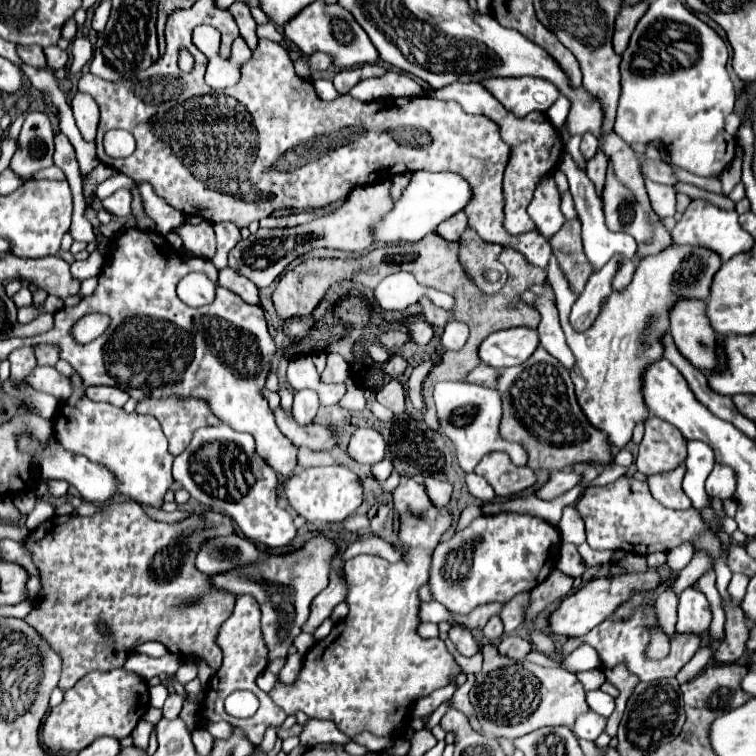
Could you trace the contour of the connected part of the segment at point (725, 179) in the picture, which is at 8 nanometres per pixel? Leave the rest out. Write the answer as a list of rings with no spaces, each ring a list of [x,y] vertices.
[[[738,157],[728,165],[728,169],[724,169],[724,173],[722,173],[722,187],[724,187],[726,195],[740,181],[740,169],[742,169],[742,159],[738,159]]]

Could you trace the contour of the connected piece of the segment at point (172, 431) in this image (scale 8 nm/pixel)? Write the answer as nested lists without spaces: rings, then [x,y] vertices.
[[[148,397],[136,405],[136,413],[146,413],[160,421],[164,435],[168,437],[168,449],[172,455],[178,455],[184,451],[184,447],[188,447],[196,429],[220,425],[220,421],[210,413],[208,405],[192,397]]]

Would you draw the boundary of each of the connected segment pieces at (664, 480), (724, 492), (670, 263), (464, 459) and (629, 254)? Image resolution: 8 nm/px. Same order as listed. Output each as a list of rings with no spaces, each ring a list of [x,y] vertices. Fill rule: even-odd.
[[[682,464],[673,471],[648,476],[648,485],[654,499],[658,499],[664,507],[670,509],[690,509],[692,501],[688,501],[682,491],[682,477],[685,472],[686,466]]]
[[[714,463],[712,473],[706,479],[706,493],[710,497],[718,497],[718,499],[730,499],[734,497],[736,491],[736,473],[732,473],[732,469],[728,469],[726,465]]]
[[[672,245],[666,251],[644,257],[634,273],[632,283],[608,297],[606,307],[594,321],[592,329],[576,333],[568,323],[568,315],[560,315],[568,347],[576,357],[570,375],[576,385],[576,397],[588,421],[608,433],[610,443],[626,447],[632,439],[632,429],[638,421],[648,419],[648,409],[642,401],[642,373],[646,365],[662,357],[662,333],[668,331],[668,311],[682,299],[710,297],[710,285],[722,261],[714,251],[702,247]]]
[[[442,381],[434,387],[434,403],[436,403],[438,421],[440,421],[440,431],[454,445],[458,463],[464,471],[474,471],[478,461],[492,451],[508,453],[512,463],[518,467],[526,465],[526,461],[528,461],[526,449],[518,443],[504,441],[498,433],[498,425],[500,425],[500,417],[502,417],[502,401],[500,401],[500,393],[496,389],[488,389],[488,387],[474,385],[474,383]]]
[[[564,153],[562,163],[560,163],[560,167],[558,167],[558,169],[566,173],[568,183],[570,183],[570,193],[572,193],[574,207],[576,207],[576,211],[578,211],[578,219],[580,219],[580,223],[582,225],[582,245],[584,253],[586,253],[586,259],[588,259],[588,263],[592,265],[592,273],[600,271],[600,269],[602,269],[602,267],[604,267],[604,265],[606,265],[606,263],[608,263],[608,261],[618,253],[623,254],[627,259],[630,259],[634,263],[638,262],[636,255],[636,241],[632,236],[624,233],[623,231],[612,232],[608,227],[606,227],[602,209],[602,200],[598,195],[596,195],[596,189],[594,189],[592,181],[588,181],[588,175],[586,175],[584,171],[580,171],[580,169],[574,165],[574,161],[572,161],[570,153]]]

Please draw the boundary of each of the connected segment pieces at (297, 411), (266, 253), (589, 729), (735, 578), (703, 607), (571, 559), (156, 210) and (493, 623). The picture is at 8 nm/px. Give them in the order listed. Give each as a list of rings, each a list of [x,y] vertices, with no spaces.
[[[304,391],[304,395],[294,395],[294,419],[298,425],[308,425],[318,411],[318,397],[314,391]]]
[[[390,181],[374,183],[356,187],[346,201],[342,201],[340,207],[336,207],[332,213],[320,215],[310,223],[288,227],[288,229],[258,229],[248,239],[242,239],[234,251],[230,253],[228,267],[238,271],[240,275],[254,281],[260,289],[268,287],[294,259],[310,253],[310,249],[340,249],[340,251],[366,251],[372,249],[370,239],[370,227],[392,209],[390,199]]]
[[[582,713],[582,717],[578,717],[572,725],[572,731],[580,737],[580,739],[588,739],[588,741],[594,741],[602,731],[604,731],[604,725],[606,725],[606,717],[600,717],[598,713]]]
[[[736,573],[732,575],[730,587],[728,587],[728,591],[730,591],[732,599],[738,599],[738,601],[742,601],[742,599],[744,599],[744,593],[746,593],[748,583],[749,577],[745,576],[744,574]]]
[[[686,587],[678,603],[676,631],[702,635],[710,627],[710,621],[712,621],[712,611],[704,593],[694,587]]]
[[[562,543],[560,559],[558,559],[558,569],[562,569],[564,573],[568,573],[570,577],[580,577],[584,573],[586,565],[584,565],[584,561],[582,561],[576,545]]]
[[[138,183],[142,199],[144,199],[144,209],[146,215],[152,217],[156,221],[155,232],[165,236],[169,233],[169,229],[178,227],[186,221],[184,213],[176,211],[174,207],[170,207],[166,201],[162,201],[148,183]]]
[[[492,615],[492,619],[490,619],[490,621],[486,623],[486,627],[484,627],[484,635],[488,637],[488,641],[496,643],[502,633],[504,633],[504,625],[502,625],[502,621],[500,621],[500,615]]]

